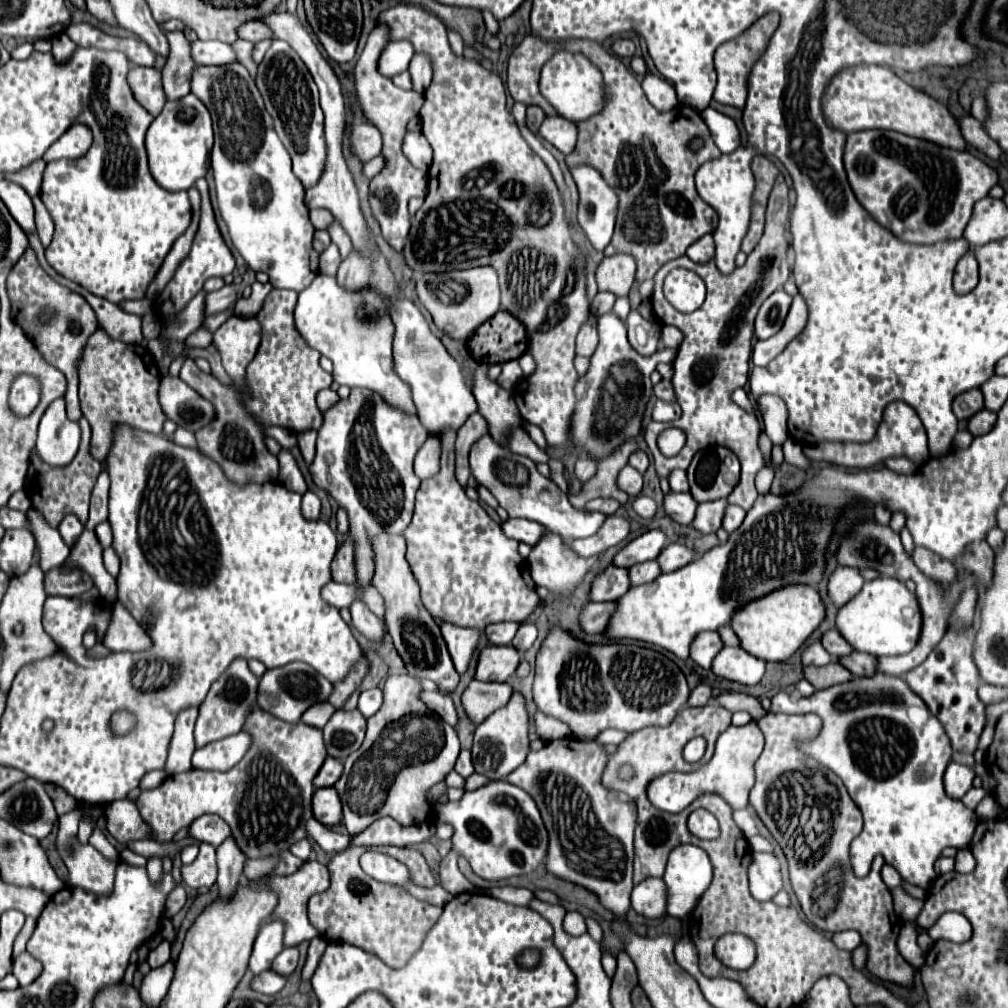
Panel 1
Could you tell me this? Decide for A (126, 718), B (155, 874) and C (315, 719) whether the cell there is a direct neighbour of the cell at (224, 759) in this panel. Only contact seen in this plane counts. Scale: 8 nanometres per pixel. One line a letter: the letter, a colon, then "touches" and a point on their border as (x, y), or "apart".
A: apart
B: apart
C: apart

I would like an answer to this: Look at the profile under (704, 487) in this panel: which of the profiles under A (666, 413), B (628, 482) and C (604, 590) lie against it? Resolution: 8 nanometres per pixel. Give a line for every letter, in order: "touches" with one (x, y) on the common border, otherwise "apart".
A: apart
B: apart
C: apart

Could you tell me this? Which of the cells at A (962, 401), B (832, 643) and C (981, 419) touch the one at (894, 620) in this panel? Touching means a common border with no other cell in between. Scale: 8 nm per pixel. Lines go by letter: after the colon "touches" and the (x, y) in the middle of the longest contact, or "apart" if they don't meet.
A: apart
B: touches (844, 638)
C: apart

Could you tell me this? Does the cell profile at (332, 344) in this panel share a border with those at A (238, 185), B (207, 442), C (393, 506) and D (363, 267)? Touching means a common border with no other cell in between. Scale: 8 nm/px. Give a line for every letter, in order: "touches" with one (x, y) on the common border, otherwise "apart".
A: touches (309, 284)
B: touches (300, 333)
C: touches (384, 400)
D: touches (346, 289)

